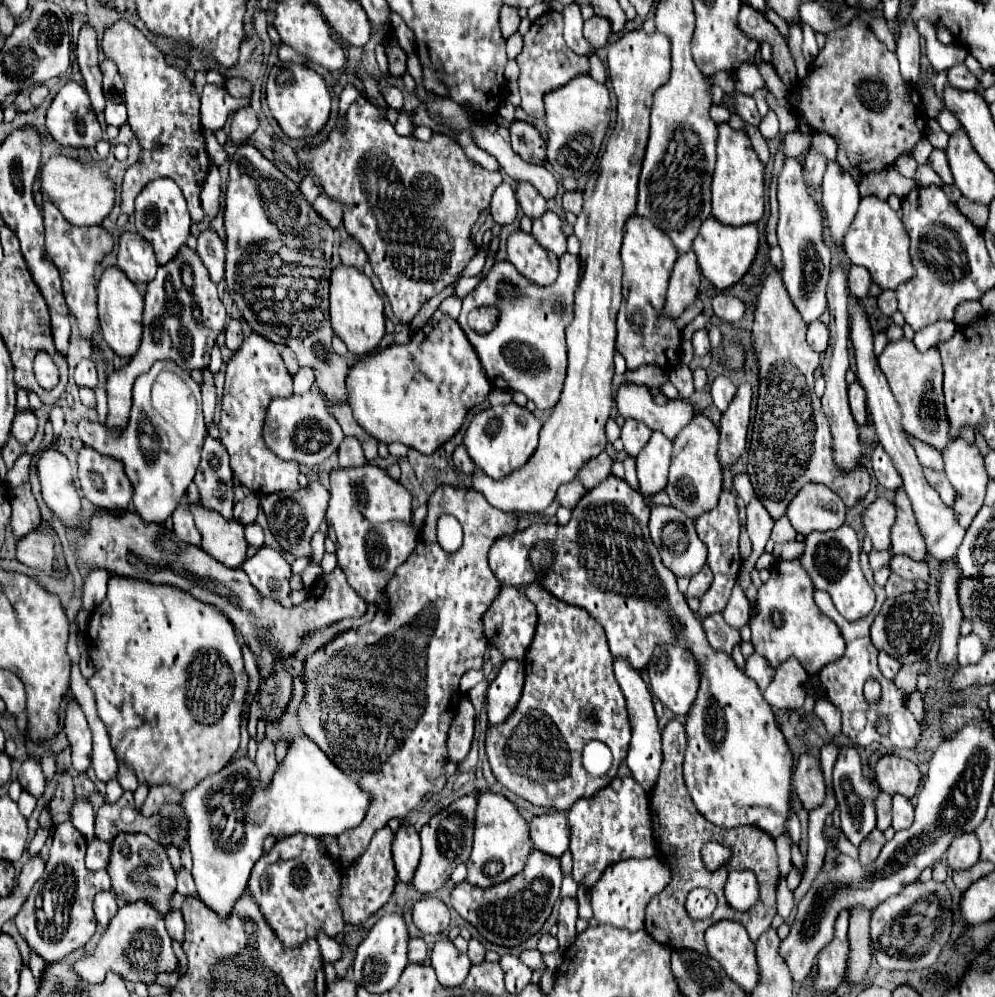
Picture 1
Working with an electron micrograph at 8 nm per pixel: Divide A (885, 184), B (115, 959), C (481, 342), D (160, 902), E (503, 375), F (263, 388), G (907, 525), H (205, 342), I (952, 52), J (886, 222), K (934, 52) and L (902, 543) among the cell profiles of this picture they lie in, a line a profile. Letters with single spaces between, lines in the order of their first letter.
A
B
C E
D
F
G L
H
I K
J

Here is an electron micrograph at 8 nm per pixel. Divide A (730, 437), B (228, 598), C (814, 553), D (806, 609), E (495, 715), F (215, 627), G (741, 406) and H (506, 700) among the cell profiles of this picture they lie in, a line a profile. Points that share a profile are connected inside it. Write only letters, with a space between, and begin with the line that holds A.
A G
B
C
D
E H
F

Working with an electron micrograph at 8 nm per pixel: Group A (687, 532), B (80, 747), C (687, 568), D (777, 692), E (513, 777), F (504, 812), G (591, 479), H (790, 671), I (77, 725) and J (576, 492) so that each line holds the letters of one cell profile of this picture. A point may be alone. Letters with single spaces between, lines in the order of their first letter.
A C
B I
D H
E
F
G
J

